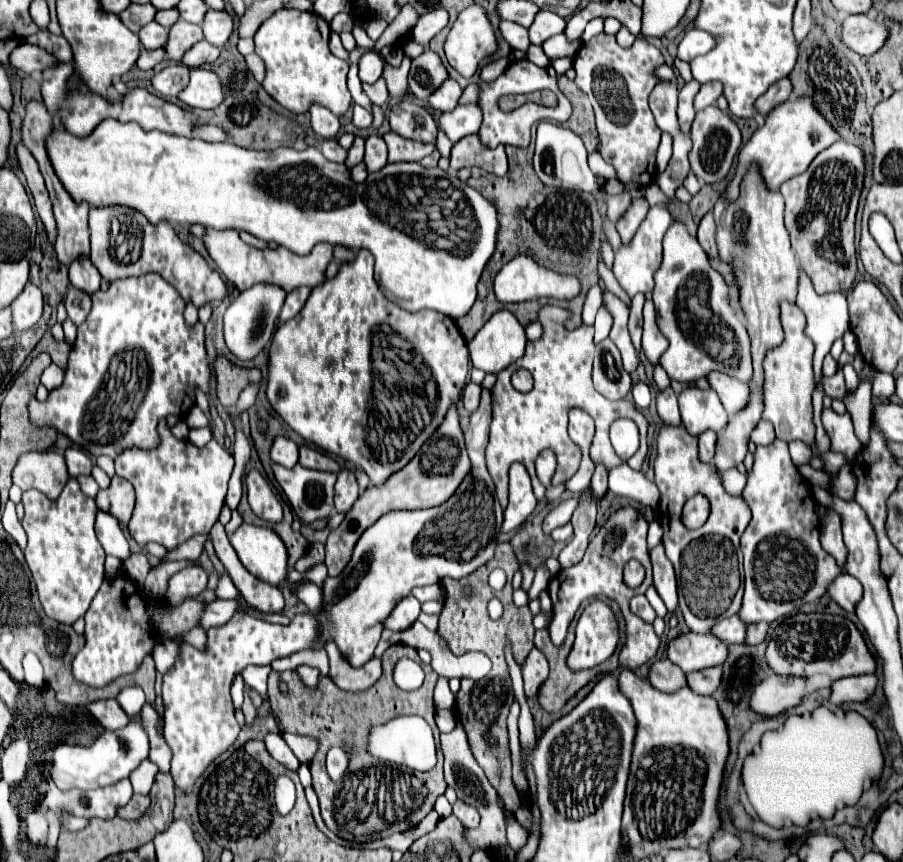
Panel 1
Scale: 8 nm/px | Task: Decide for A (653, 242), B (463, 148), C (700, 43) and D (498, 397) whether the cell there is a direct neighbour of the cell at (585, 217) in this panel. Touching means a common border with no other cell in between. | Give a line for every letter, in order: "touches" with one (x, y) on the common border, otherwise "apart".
A: apart
B: touches (507, 169)
C: apart
D: touches (540, 306)

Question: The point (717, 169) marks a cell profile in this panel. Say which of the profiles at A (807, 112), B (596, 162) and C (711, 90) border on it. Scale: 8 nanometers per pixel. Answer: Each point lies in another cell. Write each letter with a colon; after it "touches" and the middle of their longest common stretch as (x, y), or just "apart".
A: touches (739, 149)
B: apart
C: touches (706, 106)

